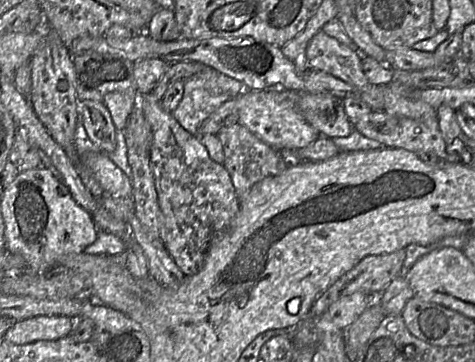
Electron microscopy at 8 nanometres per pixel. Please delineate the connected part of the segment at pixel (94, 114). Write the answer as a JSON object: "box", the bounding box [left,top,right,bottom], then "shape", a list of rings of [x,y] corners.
{"box":[77,101,117,154],"shape":[[[78,101],[77,111],[83,128],[101,153],[109,154],[115,148],[117,128],[104,101]]]}

